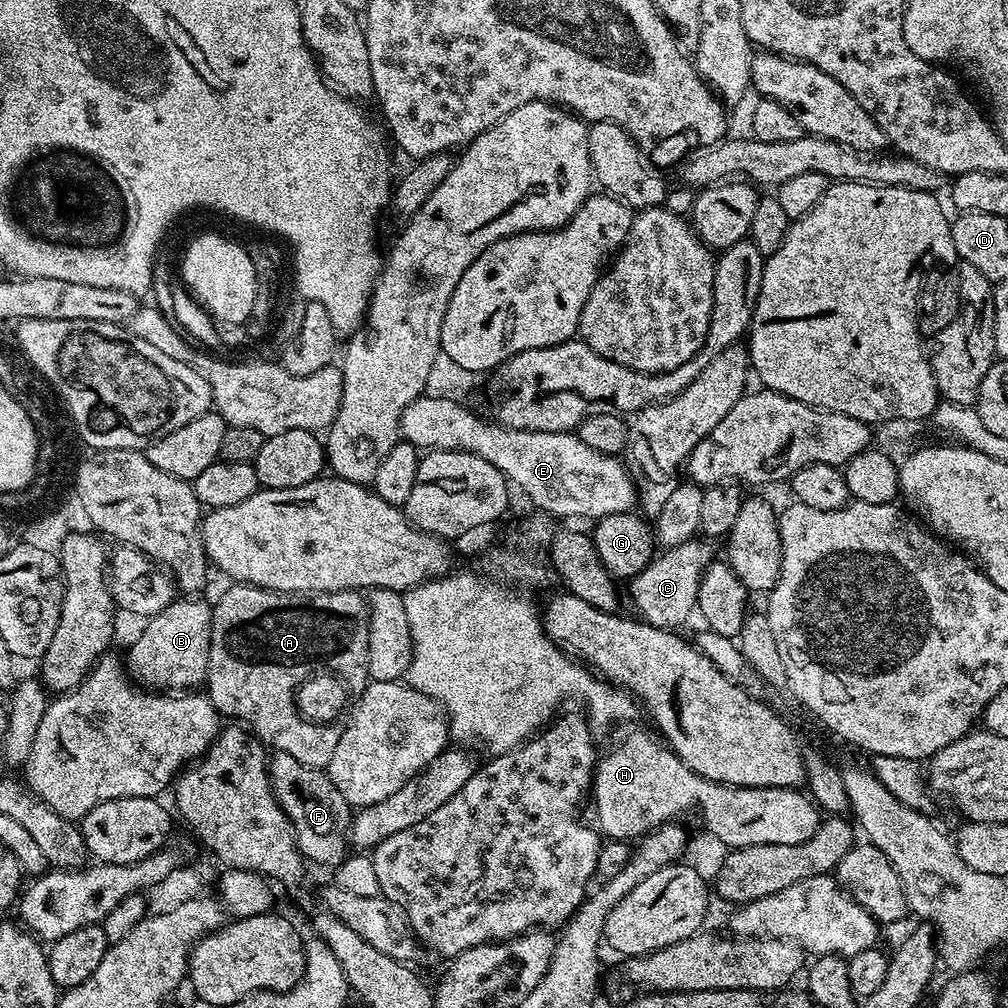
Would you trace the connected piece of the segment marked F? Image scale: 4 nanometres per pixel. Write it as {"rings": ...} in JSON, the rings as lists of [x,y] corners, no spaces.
{"rings":[[[276,752],[271,757],[269,775],[276,798],[292,821],[292,831],[296,833],[296,847],[305,861],[321,864],[324,868],[336,870],[349,855],[350,829],[354,824],[353,809],[338,794],[338,786],[332,784],[327,771],[311,768],[290,754]]]}

